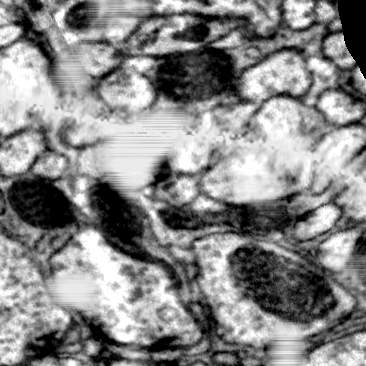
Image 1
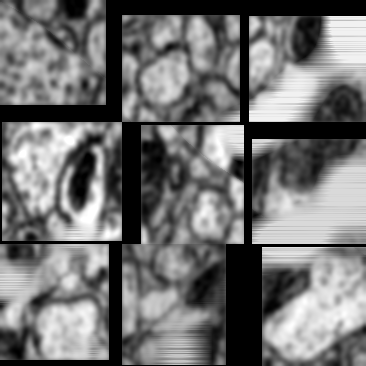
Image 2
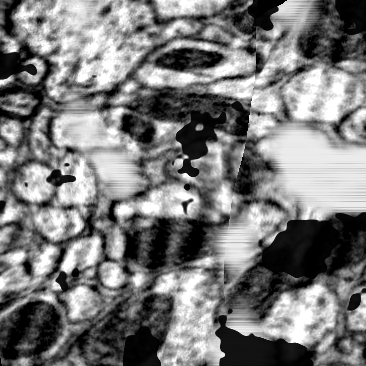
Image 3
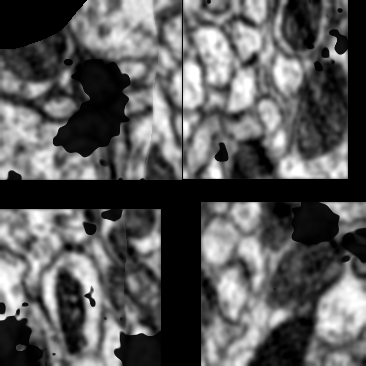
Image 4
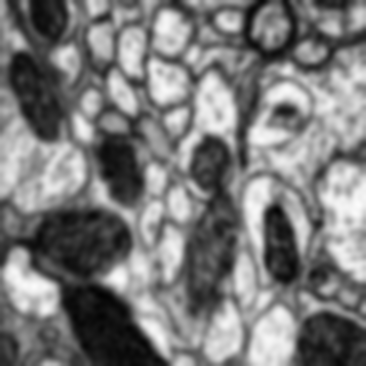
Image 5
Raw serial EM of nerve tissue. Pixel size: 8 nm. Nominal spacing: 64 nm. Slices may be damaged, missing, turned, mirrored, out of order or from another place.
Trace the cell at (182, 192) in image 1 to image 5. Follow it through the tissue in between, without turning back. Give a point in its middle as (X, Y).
(153, 215)

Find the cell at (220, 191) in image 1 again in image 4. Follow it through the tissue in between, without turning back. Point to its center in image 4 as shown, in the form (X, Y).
(246, 211)

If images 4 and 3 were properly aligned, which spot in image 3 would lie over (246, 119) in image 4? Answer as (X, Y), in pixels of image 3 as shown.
(114, 245)

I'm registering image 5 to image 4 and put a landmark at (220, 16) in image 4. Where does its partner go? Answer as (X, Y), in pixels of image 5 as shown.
(126, 10)

